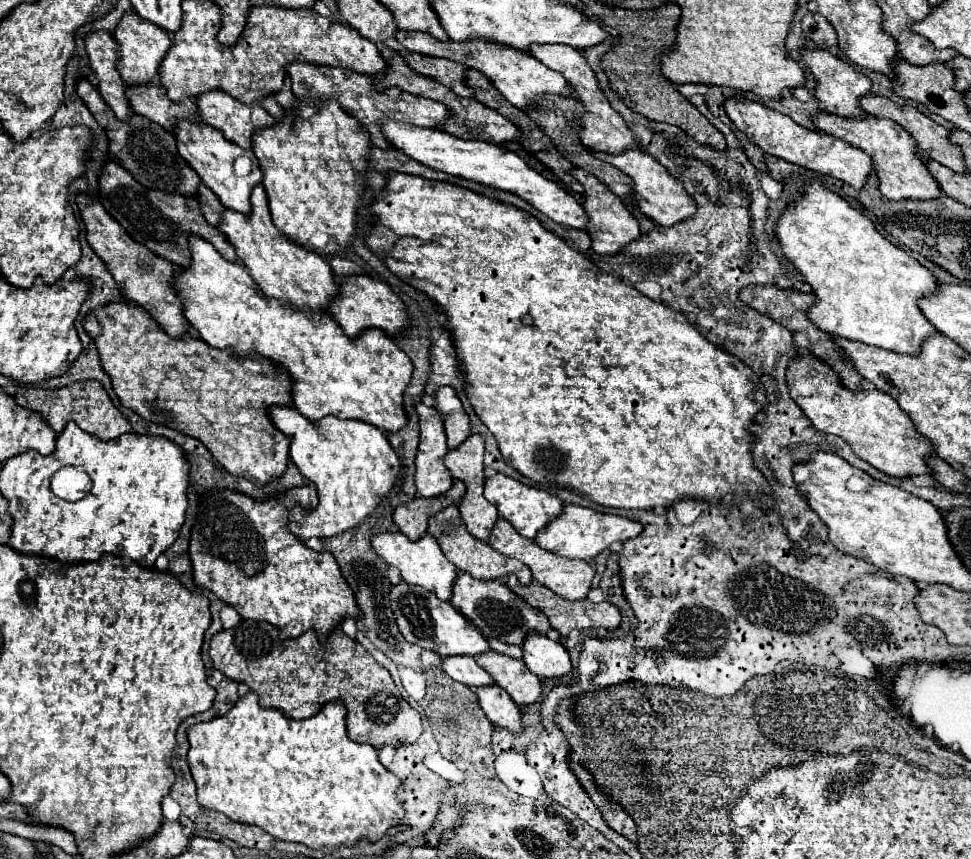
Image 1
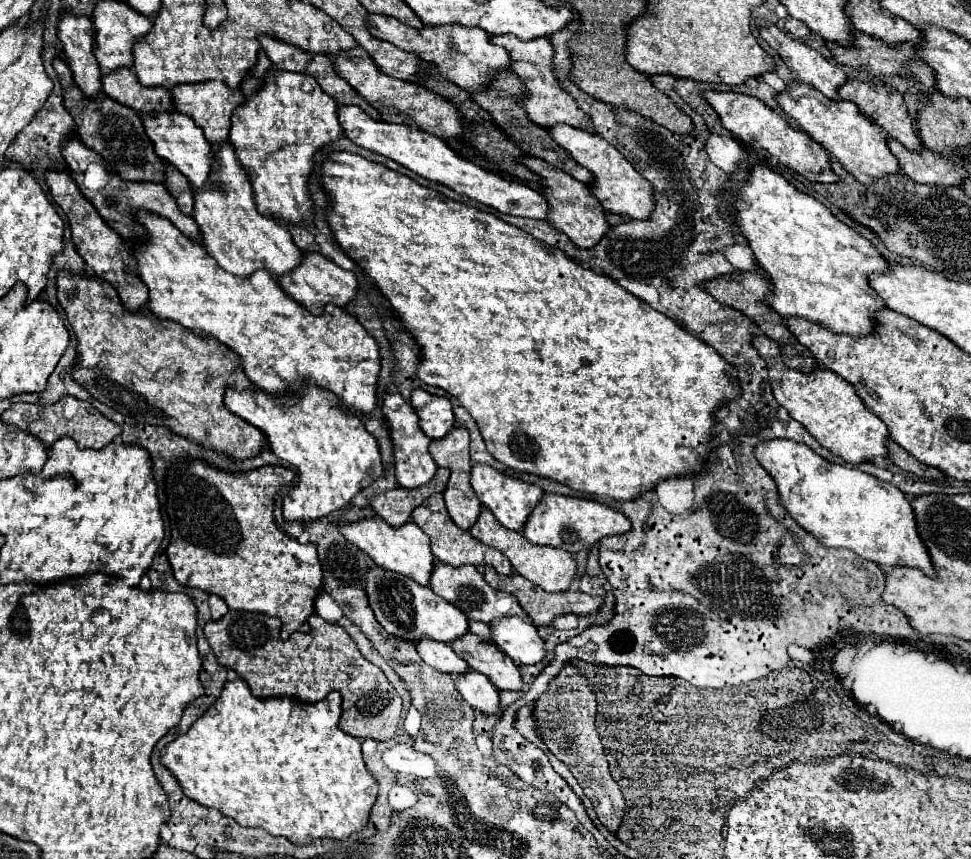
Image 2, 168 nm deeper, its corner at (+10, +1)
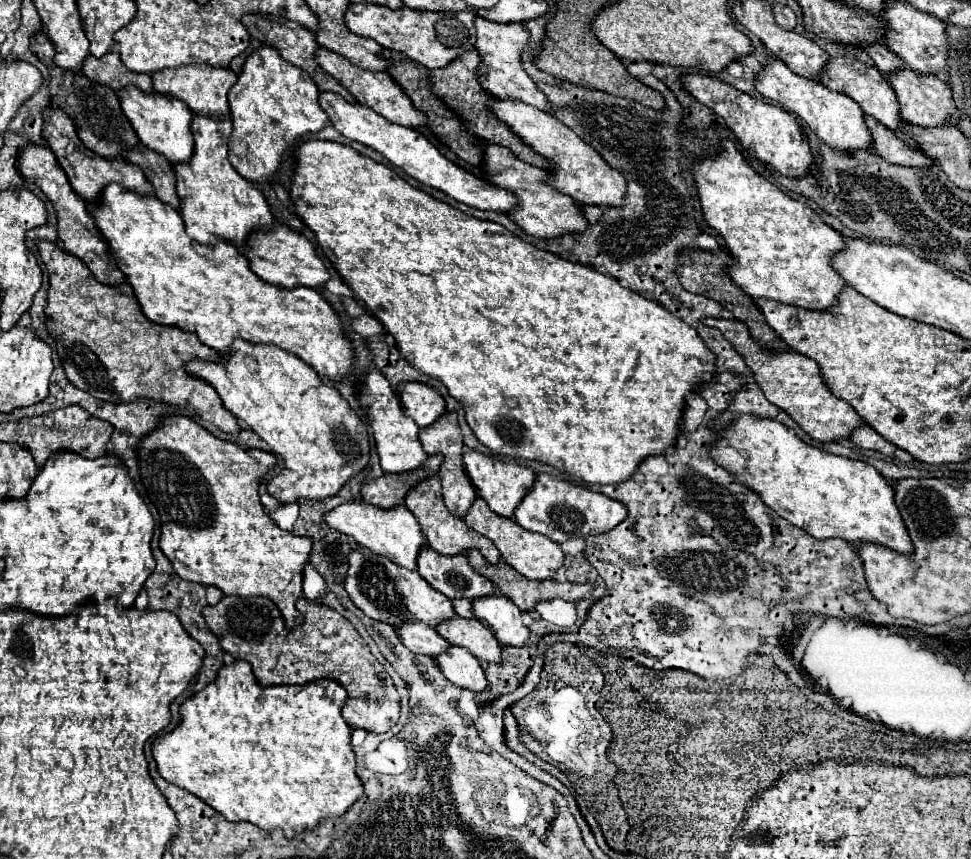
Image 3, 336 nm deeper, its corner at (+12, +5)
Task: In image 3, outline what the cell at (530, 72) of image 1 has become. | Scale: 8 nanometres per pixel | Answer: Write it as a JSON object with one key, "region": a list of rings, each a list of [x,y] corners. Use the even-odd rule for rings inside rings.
{"region":[[[350,4],[346,12],[346,24],[358,36],[376,40],[388,50],[406,54],[408,58],[424,64],[426,68],[444,68],[476,44],[474,32],[476,16],[470,10],[464,12],[418,12],[410,8],[390,10],[378,4]]]}

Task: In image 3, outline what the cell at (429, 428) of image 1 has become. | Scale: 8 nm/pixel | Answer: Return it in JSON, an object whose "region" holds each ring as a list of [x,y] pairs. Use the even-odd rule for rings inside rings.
{"region":[[[372,370],[366,374],[364,390],[360,392],[360,402],[368,410],[368,418],[370,418],[374,438],[376,438],[382,470],[388,474],[402,474],[402,472],[410,472],[414,468],[420,468],[422,462],[426,462],[426,458],[428,458],[428,454],[424,452],[420,440],[418,440],[420,428],[416,426],[414,420],[410,420],[404,414],[398,394],[390,388],[388,380],[378,370]]]}

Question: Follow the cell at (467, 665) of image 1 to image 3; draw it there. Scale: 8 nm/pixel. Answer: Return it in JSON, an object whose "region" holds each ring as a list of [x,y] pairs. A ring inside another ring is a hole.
{"region":[[[418,622],[404,624],[396,632],[398,632],[402,644],[406,648],[410,648],[414,654],[424,654],[424,656],[436,658],[450,648],[450,642],[444,640],[442,636],[438,636],[438,632],[434,628],[426,628],[426,624],[418,624]]]}

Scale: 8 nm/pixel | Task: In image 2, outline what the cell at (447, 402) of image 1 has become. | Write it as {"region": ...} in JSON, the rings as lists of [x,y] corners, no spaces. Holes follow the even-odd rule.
{"region":[[[416,388],[412,392],[410,400],[414,412],[420,418],[420,428],[432,438],[444,438],[448,430],[454,426],[454,414],[452,414],[452,404],[448,398],[442,396],[432,396],[422,388]]]}

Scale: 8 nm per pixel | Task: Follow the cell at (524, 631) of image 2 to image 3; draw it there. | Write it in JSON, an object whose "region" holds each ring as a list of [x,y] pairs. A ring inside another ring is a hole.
{"region":[[[486,596],[472,602],[476,618],[486,624],[500,644],[526,646],[530,630],[522,622],[522,612],[506,596]]]}

